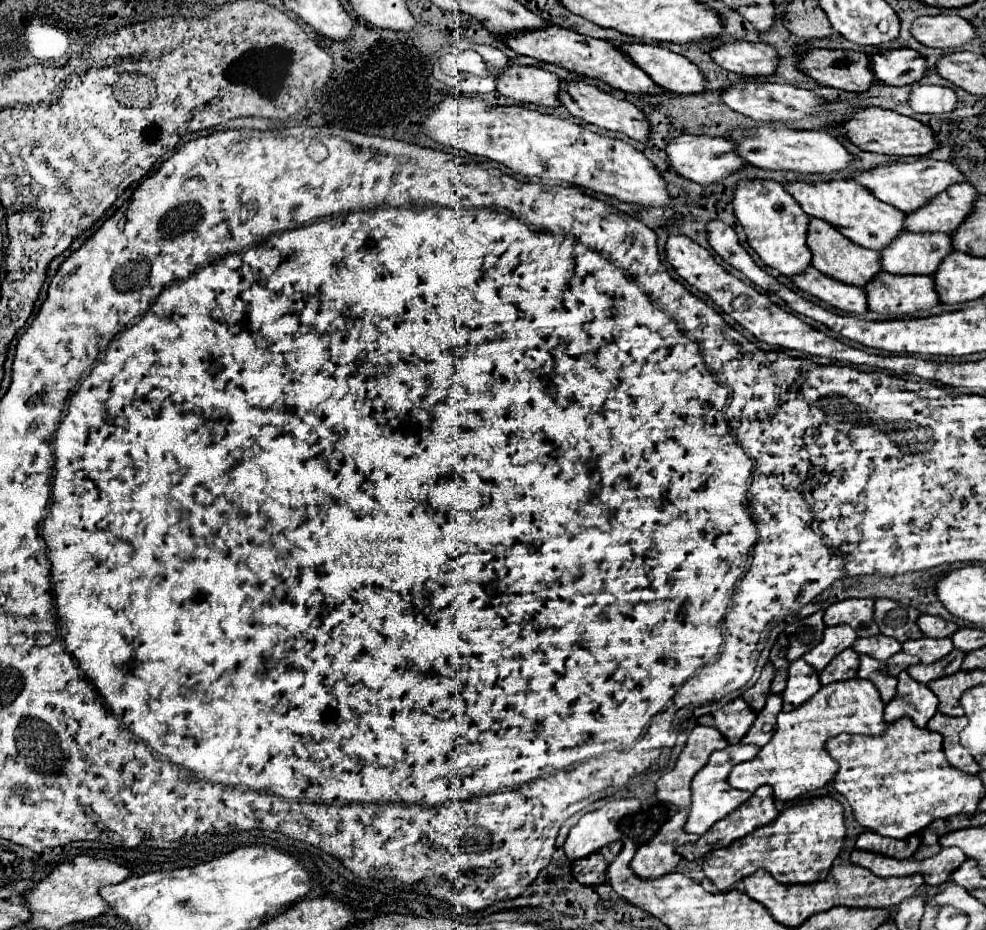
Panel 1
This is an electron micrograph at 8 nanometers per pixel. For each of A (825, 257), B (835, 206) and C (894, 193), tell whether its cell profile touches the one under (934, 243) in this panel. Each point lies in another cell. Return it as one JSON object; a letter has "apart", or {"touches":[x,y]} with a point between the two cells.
{"A":{"touches":[879,260]},"B":{"touches":[891,240]},"C":"apart"}

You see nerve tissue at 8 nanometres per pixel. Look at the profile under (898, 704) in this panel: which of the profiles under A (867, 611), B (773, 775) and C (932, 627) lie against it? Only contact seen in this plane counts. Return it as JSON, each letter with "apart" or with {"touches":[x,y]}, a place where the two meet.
{"A":"apart","B":{"touches":[884,715]},"C":"apart"}

